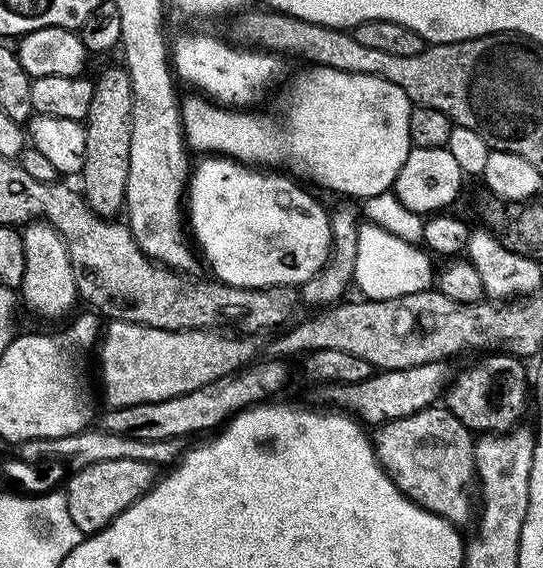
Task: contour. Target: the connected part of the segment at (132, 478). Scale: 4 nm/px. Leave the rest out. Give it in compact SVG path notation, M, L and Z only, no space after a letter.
M101 460L101 464L89 464L89 468L81 468L70 475L65 485L69 516L73 516L73 524L84 536L90 536L104 530L121 512L125 512L143 494L147 493L157 481L156 467L145 460Z

